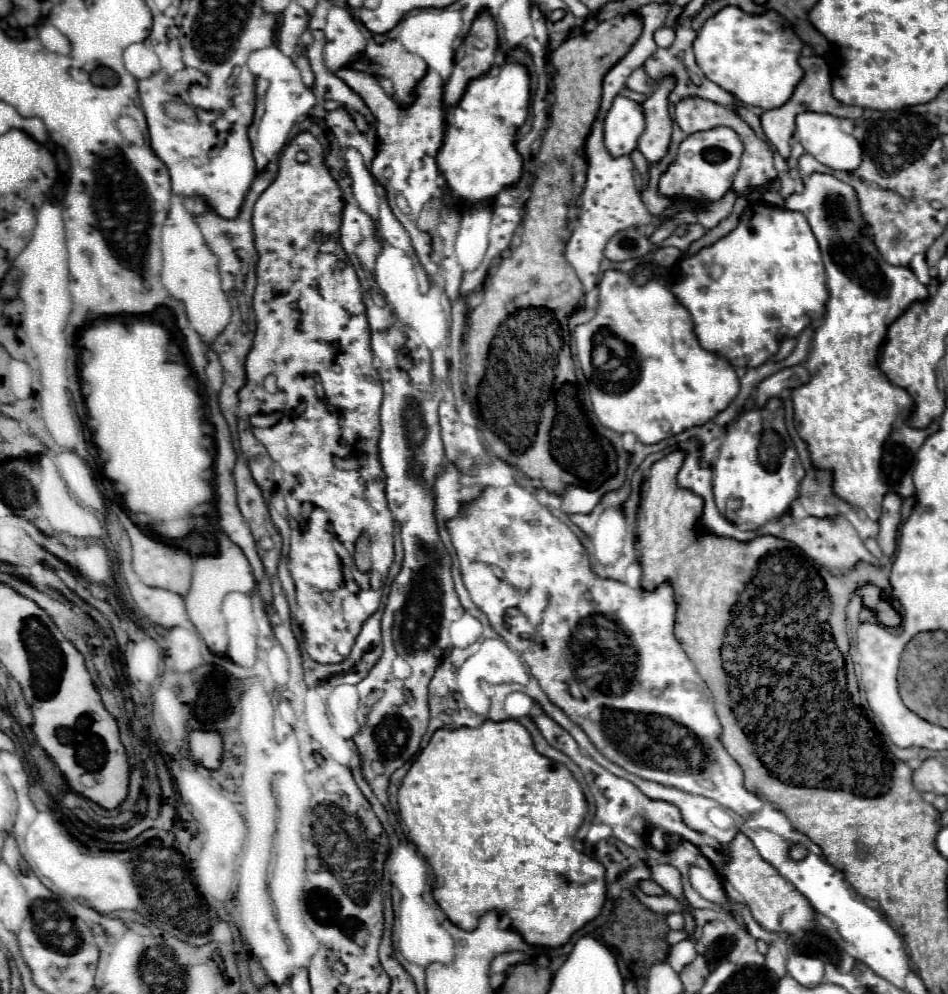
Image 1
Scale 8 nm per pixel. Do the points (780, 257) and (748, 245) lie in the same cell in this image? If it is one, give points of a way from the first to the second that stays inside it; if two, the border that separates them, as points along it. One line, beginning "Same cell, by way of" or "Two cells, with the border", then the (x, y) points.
Same cell, by way of (764, 251)

